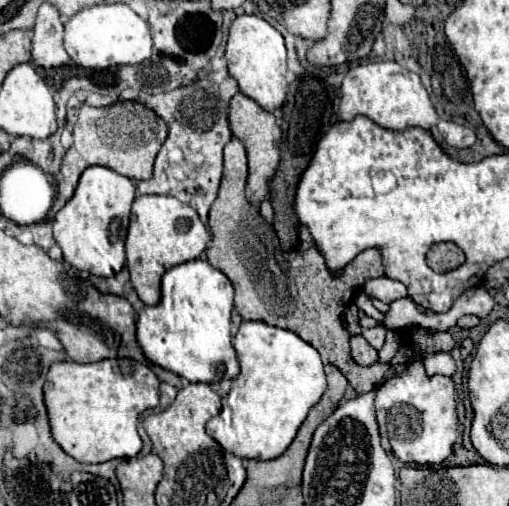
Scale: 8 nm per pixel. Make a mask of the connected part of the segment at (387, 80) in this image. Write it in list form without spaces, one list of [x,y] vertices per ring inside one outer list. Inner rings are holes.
[[[396,61],[366,63],[366,65],[352,67],[346,73],[340,89],[342,89],[342,99],[340,99],[342,121],[352,121],[356,115],[364,115],[388,131],[406,131],[408,127],[420,127],[420,129],[432,131],[436,127],[440,137],[450,147],[456,147],[456,149],[472,147],[476,141],[476,133],[472,129],[440,119],[420,77],[400,67]]]

